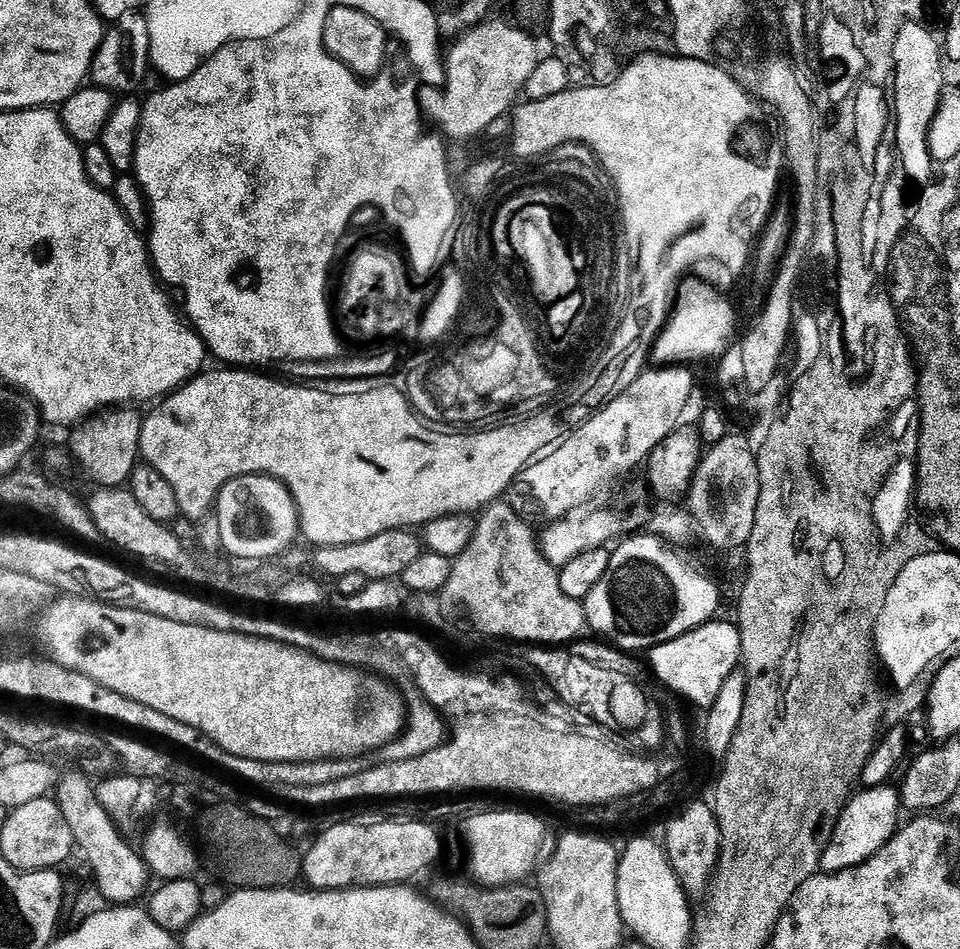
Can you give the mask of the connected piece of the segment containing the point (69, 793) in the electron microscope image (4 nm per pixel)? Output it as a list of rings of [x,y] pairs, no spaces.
[[[80,772],[64,775],[54,790],[54,800],[75,838],[76,848],[84,854],[94,872],[94,886],[112,906],[130,906],[137,903],[142,890],[152,880],[143,857],[123,839],[111,817],[96,800],[91,781]]]

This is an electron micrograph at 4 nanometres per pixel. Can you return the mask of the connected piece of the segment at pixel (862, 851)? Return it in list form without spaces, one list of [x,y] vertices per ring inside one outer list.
[[[895,787],[864,788],[857,791],[845,804],[844,813],[836,819],[836,829],[820,859],[821,869],[831,874],[857,868],[878,854],[878,850],[882,850],[882,846],[886,846],[897,833],[896,815],[899,812],[902,812],[902,805],[899,791]]]

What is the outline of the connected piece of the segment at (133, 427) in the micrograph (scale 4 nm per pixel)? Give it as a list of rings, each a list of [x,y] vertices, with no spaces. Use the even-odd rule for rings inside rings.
[[[120,406],[115,410],[105,410],[79,425],[71,433],[72,448],[70,456],[88,471],[88,476],[101,488],[118,488],[129,483],[141,459],[140,439],[144,421],[141,413],[128,406]]]

